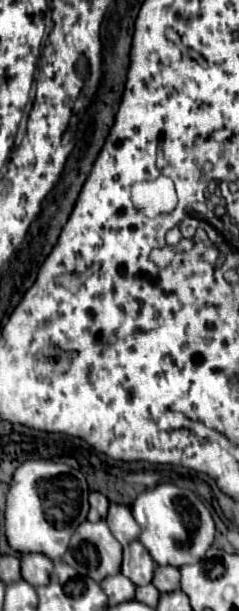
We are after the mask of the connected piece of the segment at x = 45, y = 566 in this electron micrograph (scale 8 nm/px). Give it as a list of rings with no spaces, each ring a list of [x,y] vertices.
[[[27,553],[21,557],[21,573],[33,587],[47,585],[49,573],[53,573],[53,561],[43,553]]]

